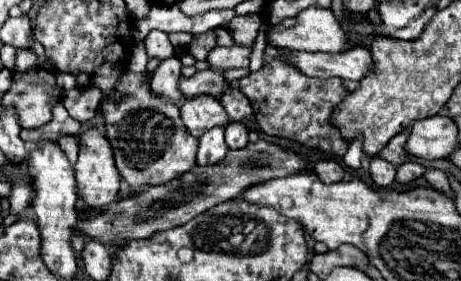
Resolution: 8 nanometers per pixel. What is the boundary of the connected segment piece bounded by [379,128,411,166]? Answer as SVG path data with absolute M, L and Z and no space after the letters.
M405 128L397 136L393 136L393 140L389 140L389 144L379 152L379 156L389 160L393 166L399 166L399 164L411 160L411 154L405 150L405 140L407 138L409 138L409 128Z

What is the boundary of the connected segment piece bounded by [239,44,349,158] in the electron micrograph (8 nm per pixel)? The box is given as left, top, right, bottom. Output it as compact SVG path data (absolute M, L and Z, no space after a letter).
M267 44L263 52L263 66L257 72L249 72L245 78L241 78L239 90L251 100L257 124L263 132L301 140L303 144L319 148L321 152L333 158L343 156L347 152L349 140L345 140L331 122L333 110L349 94L341 78L309 78L303 72L299 72L289 60L285 60L281 48Z

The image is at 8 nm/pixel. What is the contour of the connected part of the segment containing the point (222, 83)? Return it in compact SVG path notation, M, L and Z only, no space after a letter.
M203 70L203 72L195 72L191 78L181 78L179 88L185 94L185 98L193 98L199 94L211 94L215 98L221 98L221 94L233 88L233 84L229 84L219 72Z

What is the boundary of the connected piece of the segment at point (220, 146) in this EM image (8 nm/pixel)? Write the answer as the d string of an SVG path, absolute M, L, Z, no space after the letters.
M215 126L209 132L205 132L199 138L199 150L197 150L197 164L199 166L211 166L225 158L229 152L225 144L225 126Z

